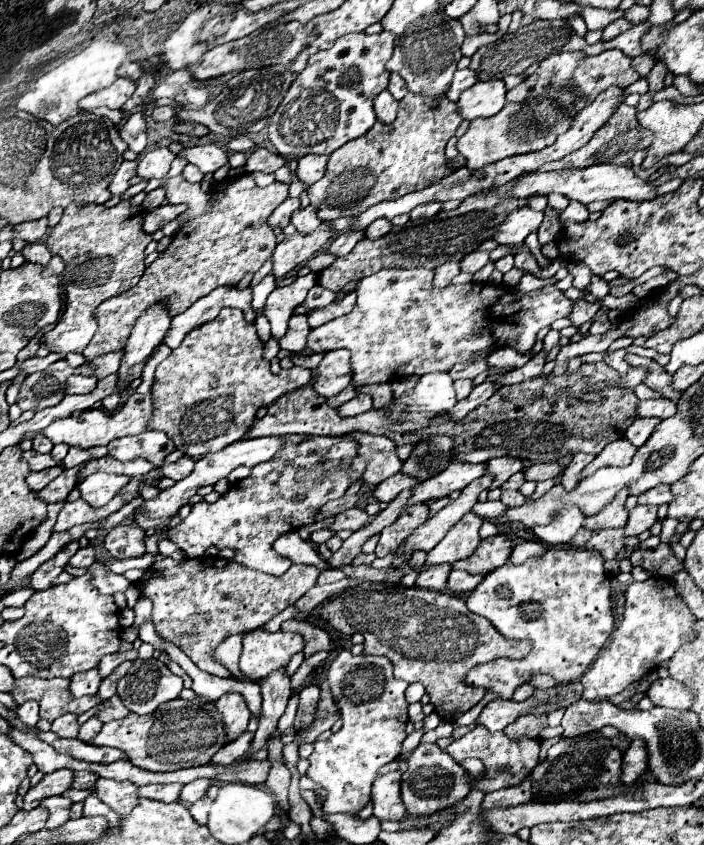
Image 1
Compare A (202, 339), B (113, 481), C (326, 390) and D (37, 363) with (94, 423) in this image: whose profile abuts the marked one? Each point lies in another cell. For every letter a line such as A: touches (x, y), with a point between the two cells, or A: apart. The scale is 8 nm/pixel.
A: touches (153, 411)
B: apart
C: apart
D: apart

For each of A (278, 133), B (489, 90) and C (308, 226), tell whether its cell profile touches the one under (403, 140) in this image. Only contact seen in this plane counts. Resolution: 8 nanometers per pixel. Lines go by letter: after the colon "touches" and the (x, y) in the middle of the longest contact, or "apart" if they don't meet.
A: touches (353, 139)
B: touches (458, 111)
C: touches (316, 212)

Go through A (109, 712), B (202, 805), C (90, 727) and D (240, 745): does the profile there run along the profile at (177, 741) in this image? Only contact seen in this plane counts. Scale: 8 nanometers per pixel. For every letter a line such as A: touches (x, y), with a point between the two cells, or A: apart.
A: touches (116, 719)
B: apart
C: touches (97, 733)
D: touches (216, 752)

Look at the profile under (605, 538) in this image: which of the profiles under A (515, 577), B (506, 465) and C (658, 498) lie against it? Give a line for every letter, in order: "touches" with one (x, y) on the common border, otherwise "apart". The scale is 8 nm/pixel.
A: touches (596, 551)
B: apart
C: apart

